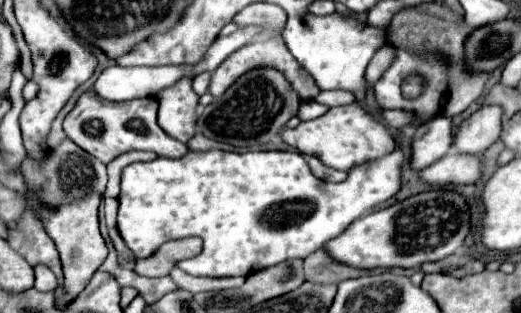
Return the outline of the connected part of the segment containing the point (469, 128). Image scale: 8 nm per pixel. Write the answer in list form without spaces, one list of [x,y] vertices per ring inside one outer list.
[[[484,106],[470,118],[462,120],[454,136],[454,150],[470,156],[482,154],[492,142],[498,140],[500,118],[502,110],[498,110],[498,106]]]

